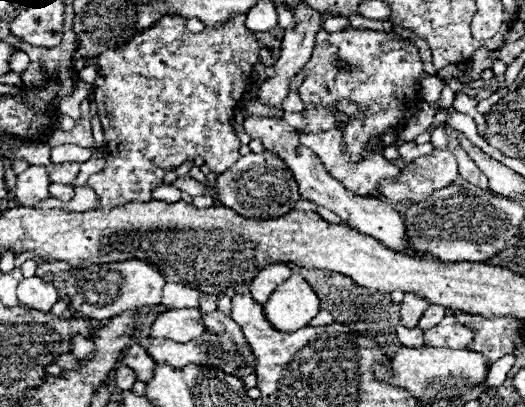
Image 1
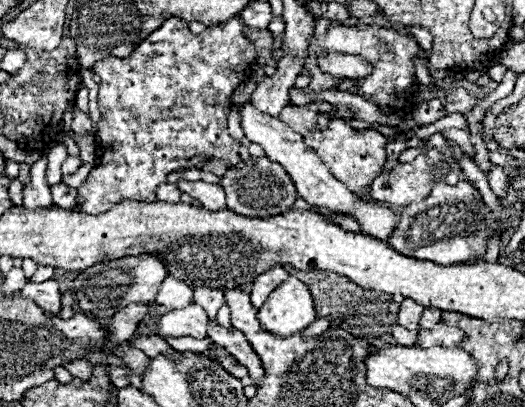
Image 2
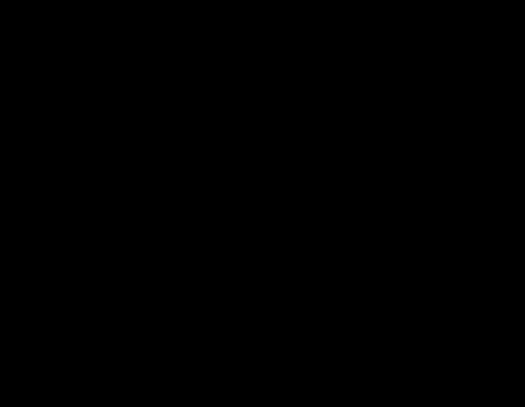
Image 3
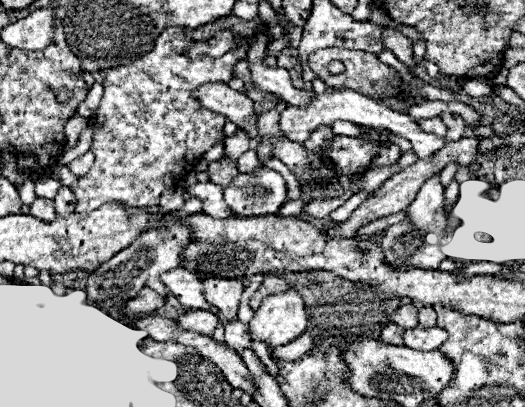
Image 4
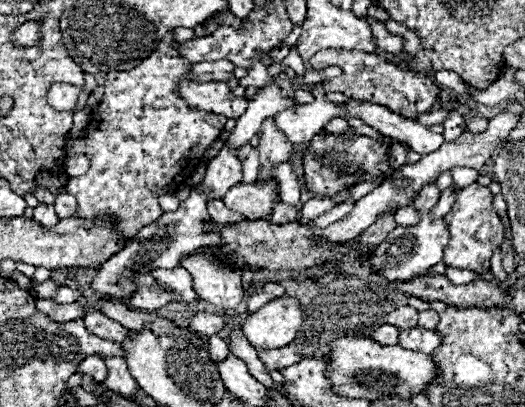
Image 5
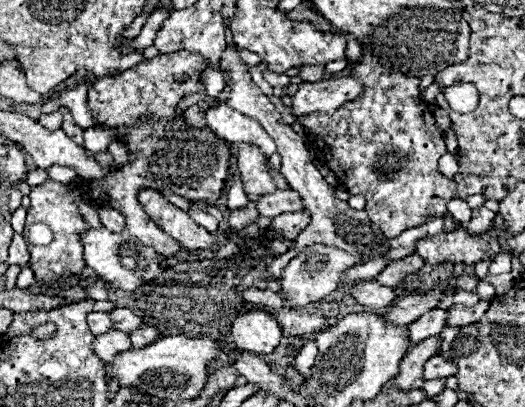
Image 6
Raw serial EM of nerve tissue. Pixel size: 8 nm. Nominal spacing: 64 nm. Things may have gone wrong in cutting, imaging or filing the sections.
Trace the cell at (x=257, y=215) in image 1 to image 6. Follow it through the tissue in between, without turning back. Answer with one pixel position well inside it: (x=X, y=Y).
(x=270, y=206)

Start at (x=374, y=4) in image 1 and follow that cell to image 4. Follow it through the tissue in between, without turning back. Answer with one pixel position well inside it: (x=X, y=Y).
(x=345, y=1)

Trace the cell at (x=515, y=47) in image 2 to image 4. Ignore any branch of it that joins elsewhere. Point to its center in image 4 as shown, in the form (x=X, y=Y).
(x=518, y=79)

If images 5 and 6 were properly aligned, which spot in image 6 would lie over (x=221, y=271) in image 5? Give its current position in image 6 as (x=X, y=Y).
(x=303, y=271)

